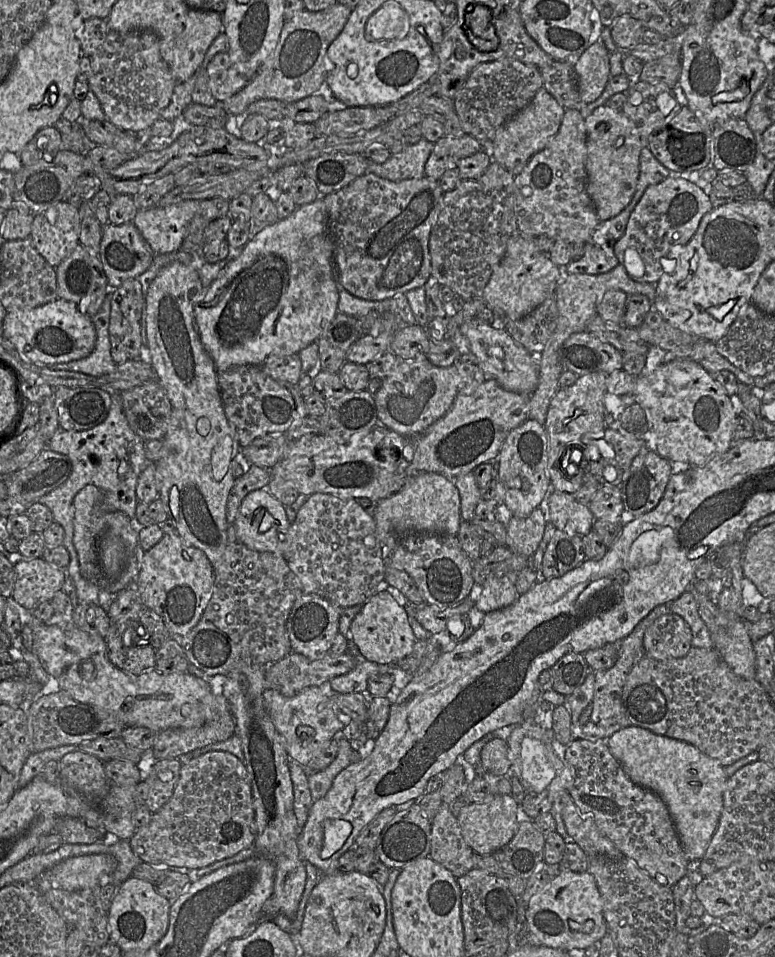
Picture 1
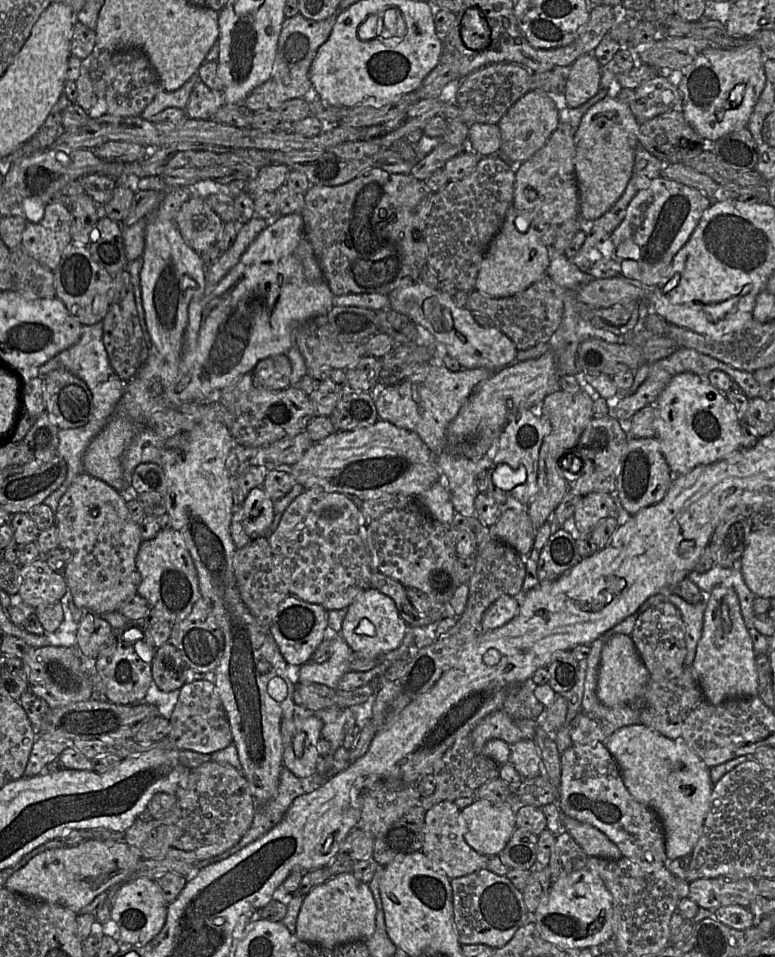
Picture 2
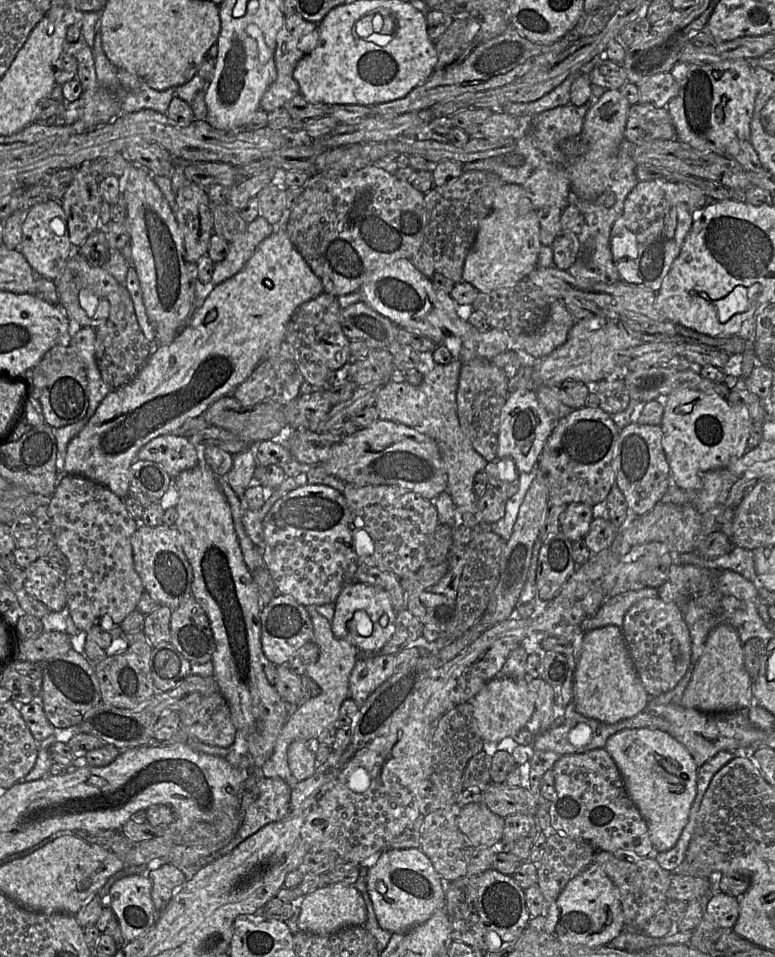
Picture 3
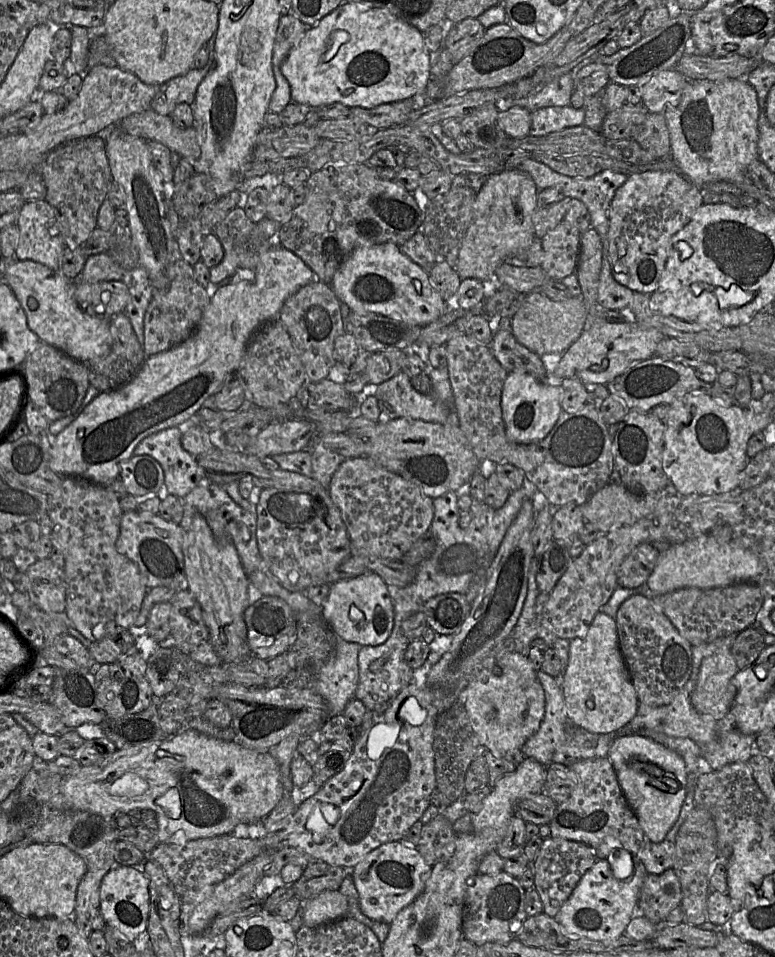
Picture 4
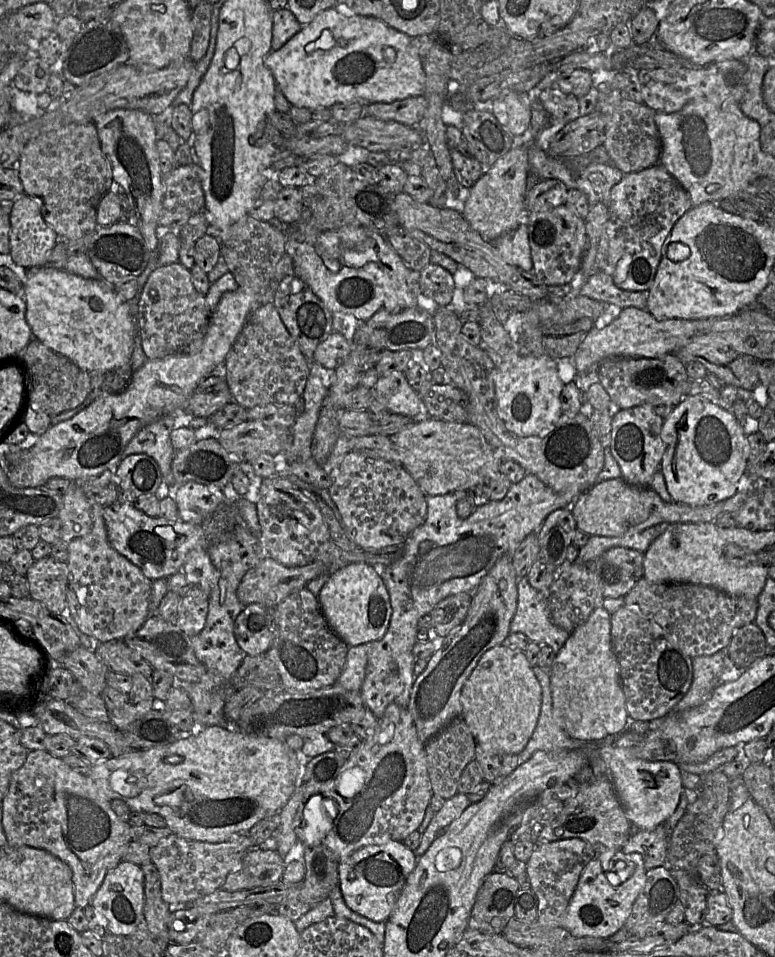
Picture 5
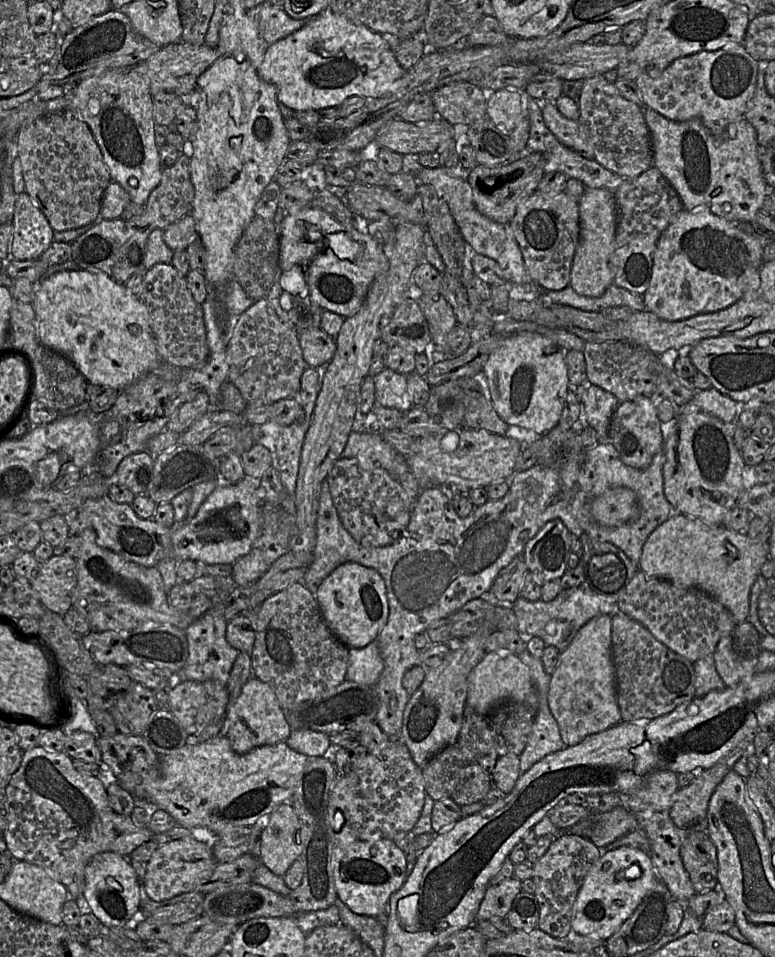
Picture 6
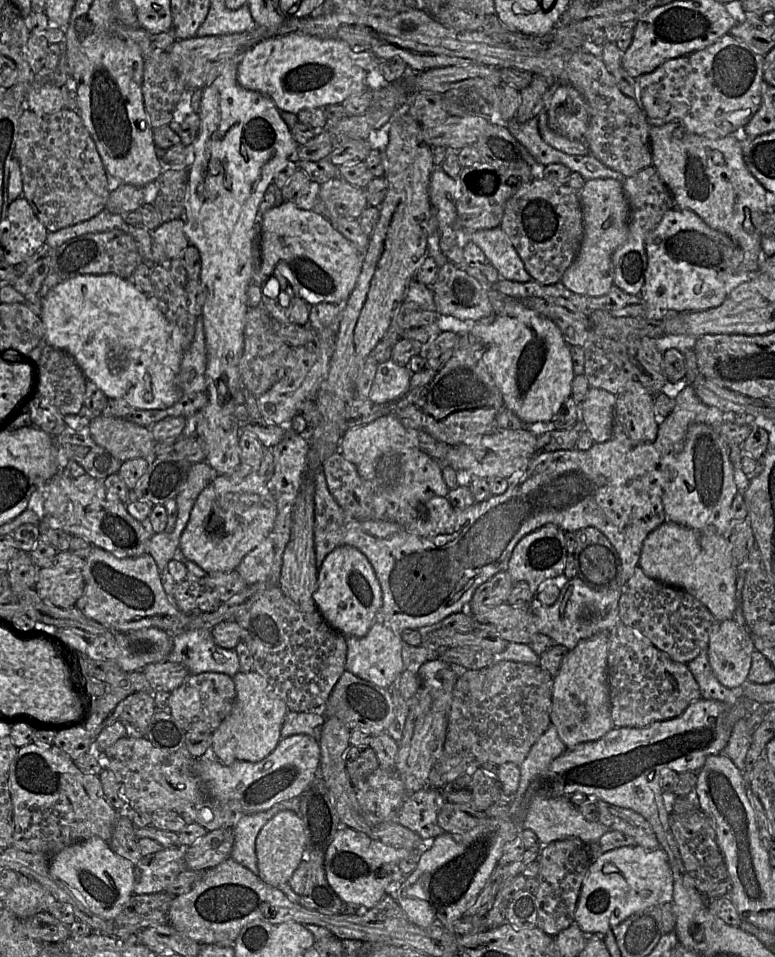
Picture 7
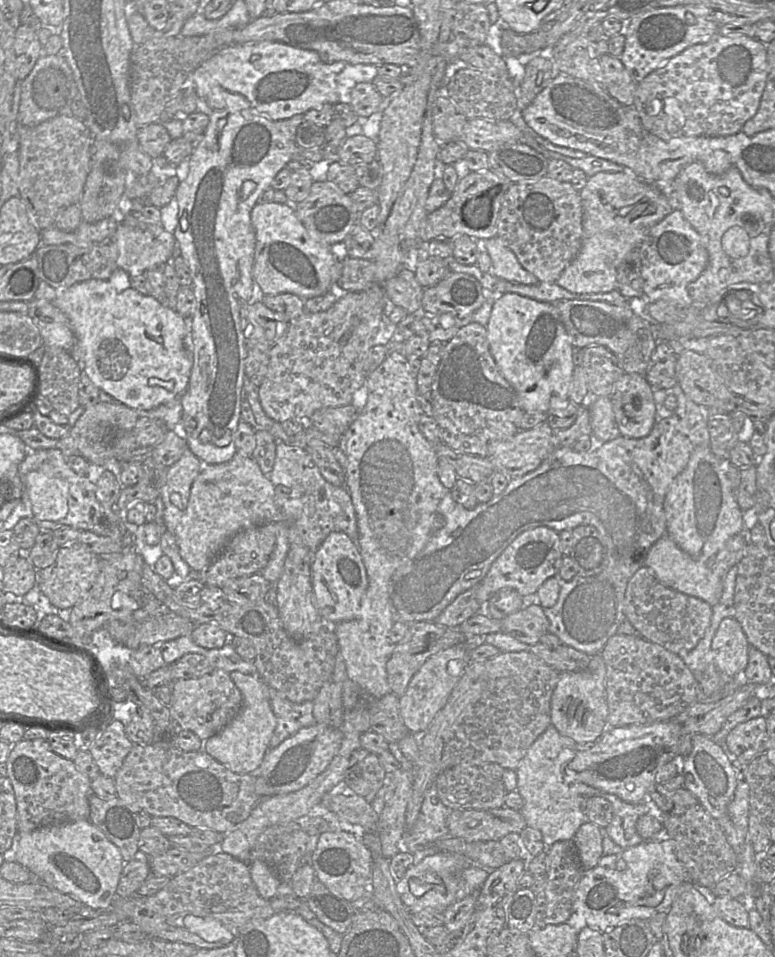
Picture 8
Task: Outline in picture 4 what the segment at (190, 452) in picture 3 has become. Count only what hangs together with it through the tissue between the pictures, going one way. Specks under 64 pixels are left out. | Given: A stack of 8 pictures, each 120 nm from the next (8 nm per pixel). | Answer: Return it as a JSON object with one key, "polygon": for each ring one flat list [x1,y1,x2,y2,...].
{"polygon":[[170,427,144,438,134,449,133,456,149,455,159,462,164,471,163,489,178,498,186,496,199,484,209,484,205,470,195,457,189,454,181,444,182,432,177,427]]}

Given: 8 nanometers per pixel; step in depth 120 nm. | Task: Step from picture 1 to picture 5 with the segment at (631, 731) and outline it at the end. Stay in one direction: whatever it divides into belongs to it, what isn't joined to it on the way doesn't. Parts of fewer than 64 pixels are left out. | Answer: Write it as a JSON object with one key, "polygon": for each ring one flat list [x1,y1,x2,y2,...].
{"polygon":[[610,759,609,776,627,818,641,830,653,830,665,823,677,809,683,793,682,771,670,761]]}

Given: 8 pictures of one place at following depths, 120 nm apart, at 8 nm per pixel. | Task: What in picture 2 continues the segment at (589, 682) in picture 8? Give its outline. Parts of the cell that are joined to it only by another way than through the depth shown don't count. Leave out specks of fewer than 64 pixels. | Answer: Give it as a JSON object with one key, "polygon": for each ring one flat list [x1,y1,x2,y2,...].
{"polygon":[[615,634,604,645,597,682,597,697,606,706,629,704,650,681,649,672,629,635]]}

